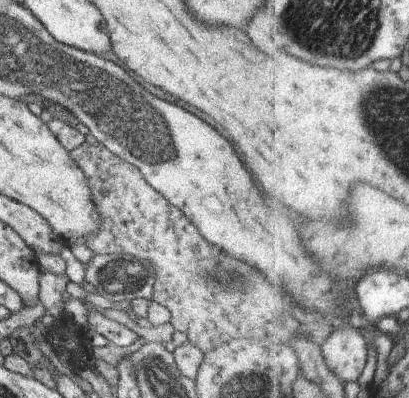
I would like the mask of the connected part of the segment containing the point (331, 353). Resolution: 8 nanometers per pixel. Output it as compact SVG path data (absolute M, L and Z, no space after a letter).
M354 320L342 328L334 326L333 333L322 342L323 356L342 382L357 382L368 364L368 344Z

